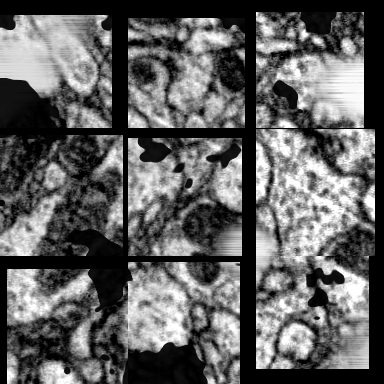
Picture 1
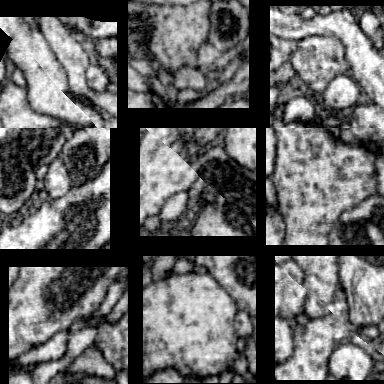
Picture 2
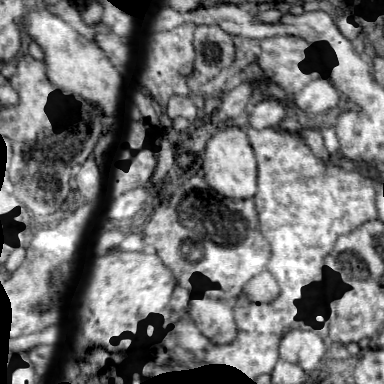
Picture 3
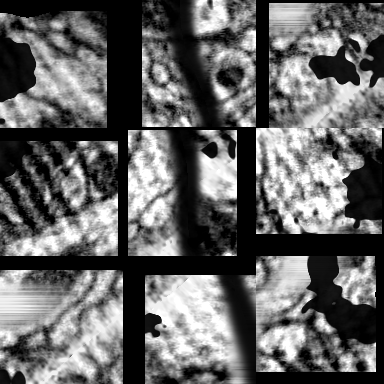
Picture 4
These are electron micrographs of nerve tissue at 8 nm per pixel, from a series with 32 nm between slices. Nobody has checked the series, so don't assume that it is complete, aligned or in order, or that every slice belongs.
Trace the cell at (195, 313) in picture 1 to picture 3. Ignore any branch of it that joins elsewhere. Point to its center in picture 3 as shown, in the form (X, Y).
(181, 297)

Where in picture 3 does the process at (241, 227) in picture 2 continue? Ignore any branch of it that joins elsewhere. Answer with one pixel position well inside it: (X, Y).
(210, 241)

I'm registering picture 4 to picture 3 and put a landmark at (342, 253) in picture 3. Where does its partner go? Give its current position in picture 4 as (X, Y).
(342, 229)

